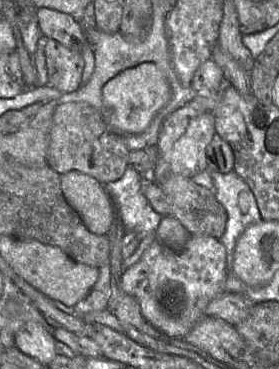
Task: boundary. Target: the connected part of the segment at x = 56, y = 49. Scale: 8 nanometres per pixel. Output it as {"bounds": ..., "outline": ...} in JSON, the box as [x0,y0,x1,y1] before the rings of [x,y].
{"bounds":[44,38,84,93],"outline":[[[45,38],[44,53],[48,69],[48,85],[63,93],[76,92],[82,81],[84,60],[81,52]]]}

